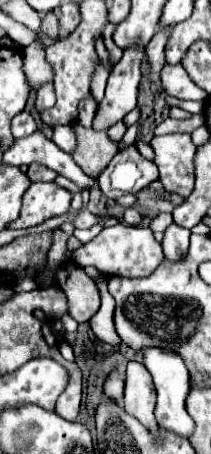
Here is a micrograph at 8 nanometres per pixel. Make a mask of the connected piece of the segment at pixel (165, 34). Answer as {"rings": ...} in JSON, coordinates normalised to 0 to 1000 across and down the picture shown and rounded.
{"rings":[[[773,59],[754,64],[725,86],[697,95],[697,134],[716,139],[716,178],[754,170],[754,156],[782,148],[782,99],[810,81],[810,64]]]}

